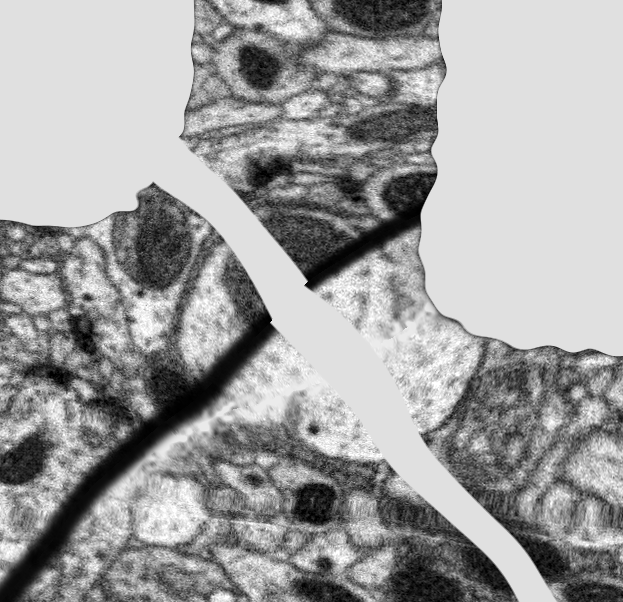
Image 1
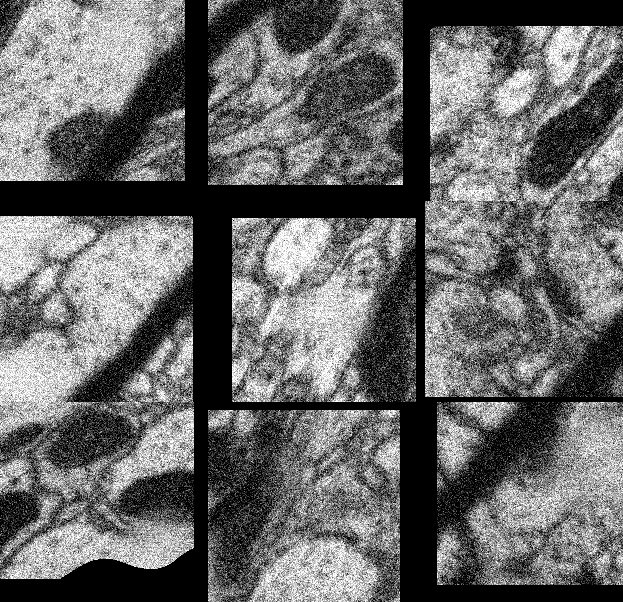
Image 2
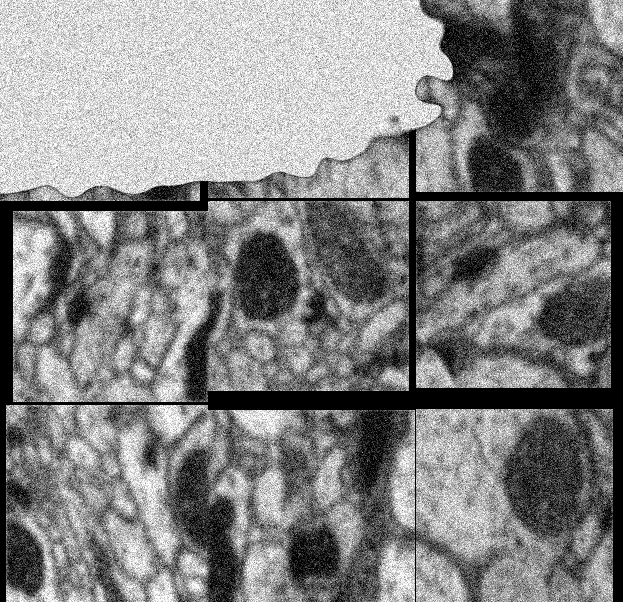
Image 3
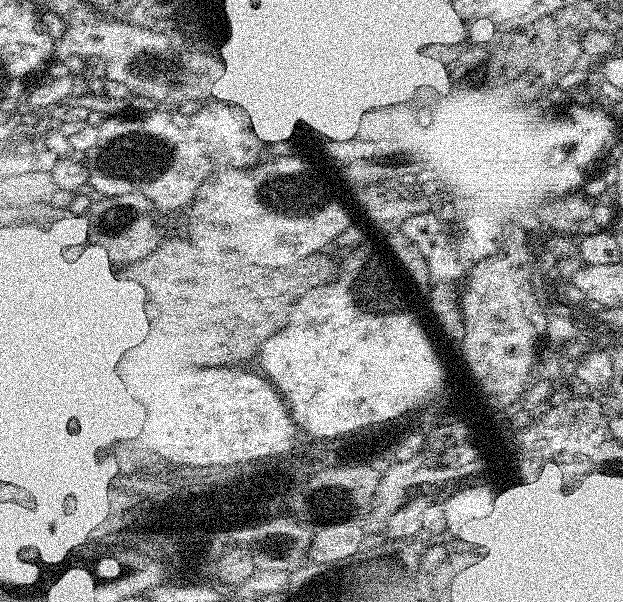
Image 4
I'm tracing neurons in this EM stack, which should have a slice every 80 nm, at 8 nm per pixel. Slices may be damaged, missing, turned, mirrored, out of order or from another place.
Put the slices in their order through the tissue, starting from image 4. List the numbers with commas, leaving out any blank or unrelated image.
4, 2, 3, 1

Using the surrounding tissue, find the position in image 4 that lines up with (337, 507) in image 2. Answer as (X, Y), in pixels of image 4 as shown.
(120, 449)

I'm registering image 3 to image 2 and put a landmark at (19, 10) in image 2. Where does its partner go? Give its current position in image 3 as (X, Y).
(383, 494)

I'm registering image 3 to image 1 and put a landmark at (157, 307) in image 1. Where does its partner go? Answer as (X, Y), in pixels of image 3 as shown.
(517, 325)

